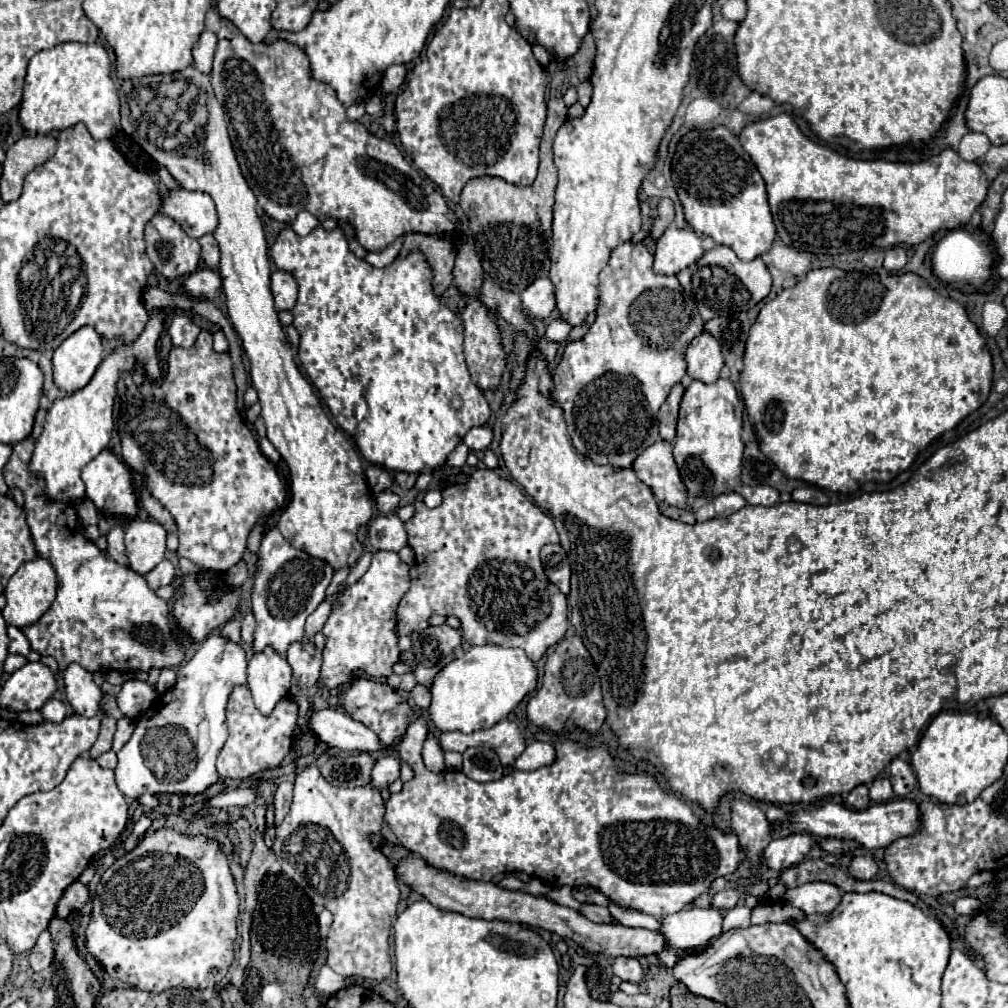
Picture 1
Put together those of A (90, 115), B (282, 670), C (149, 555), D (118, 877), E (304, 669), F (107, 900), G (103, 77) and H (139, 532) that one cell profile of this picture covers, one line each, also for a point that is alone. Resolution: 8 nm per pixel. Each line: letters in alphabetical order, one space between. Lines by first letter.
A G
B
C H
D F
E

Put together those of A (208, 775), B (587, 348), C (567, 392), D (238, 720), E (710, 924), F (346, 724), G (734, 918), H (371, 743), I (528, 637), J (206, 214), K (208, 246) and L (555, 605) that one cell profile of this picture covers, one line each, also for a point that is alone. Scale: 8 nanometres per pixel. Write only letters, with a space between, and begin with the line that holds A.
A
B C
D
E
F H
G
I L
J
K

